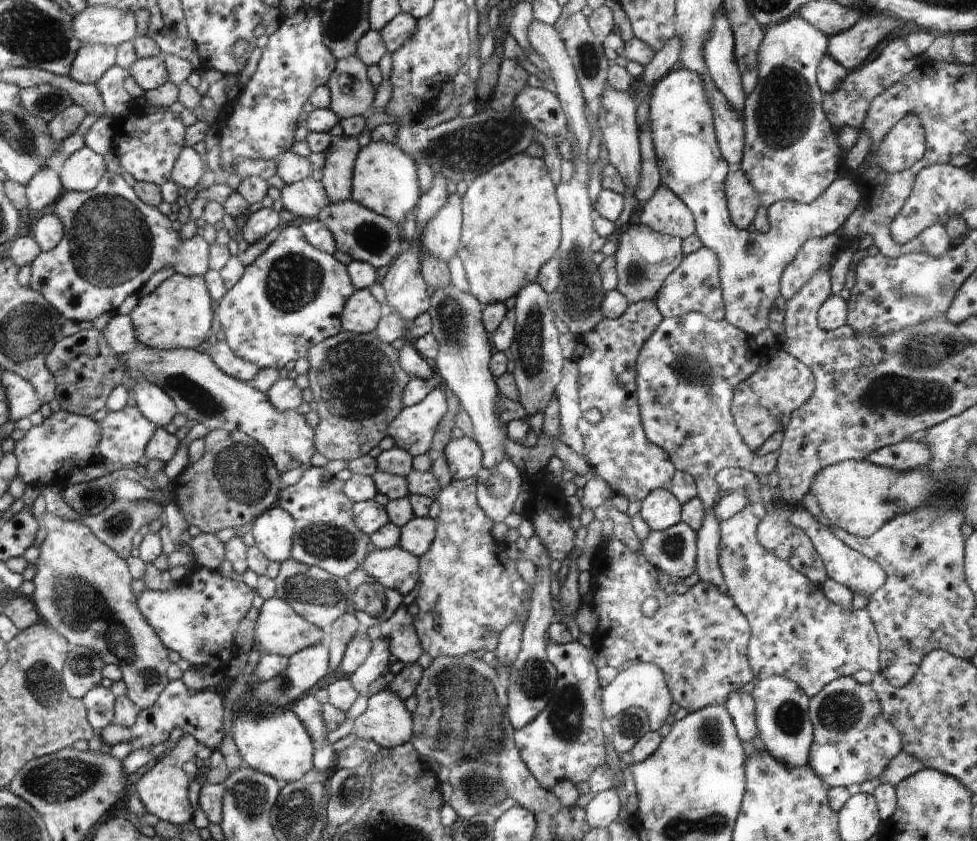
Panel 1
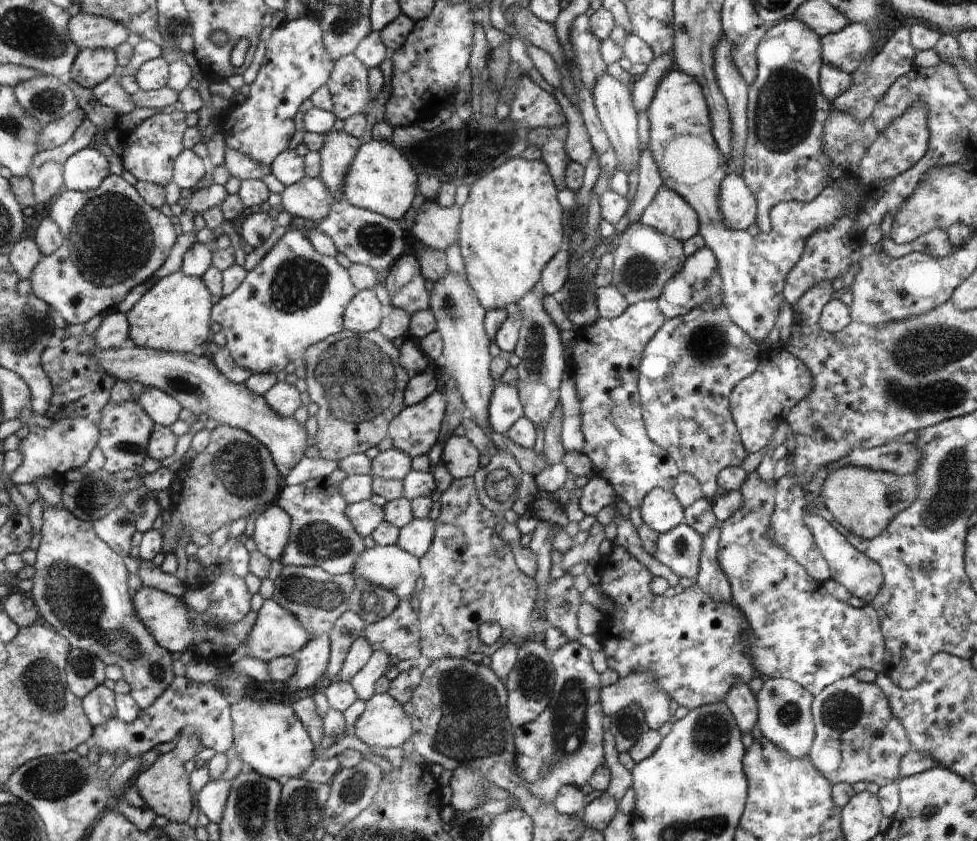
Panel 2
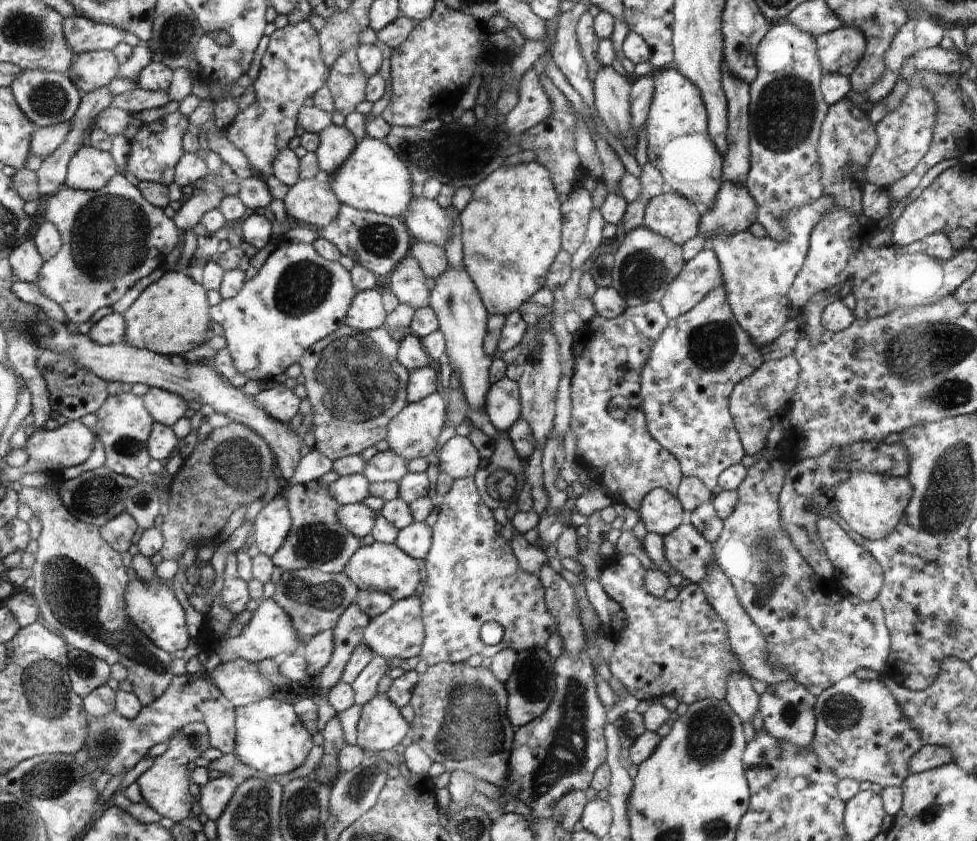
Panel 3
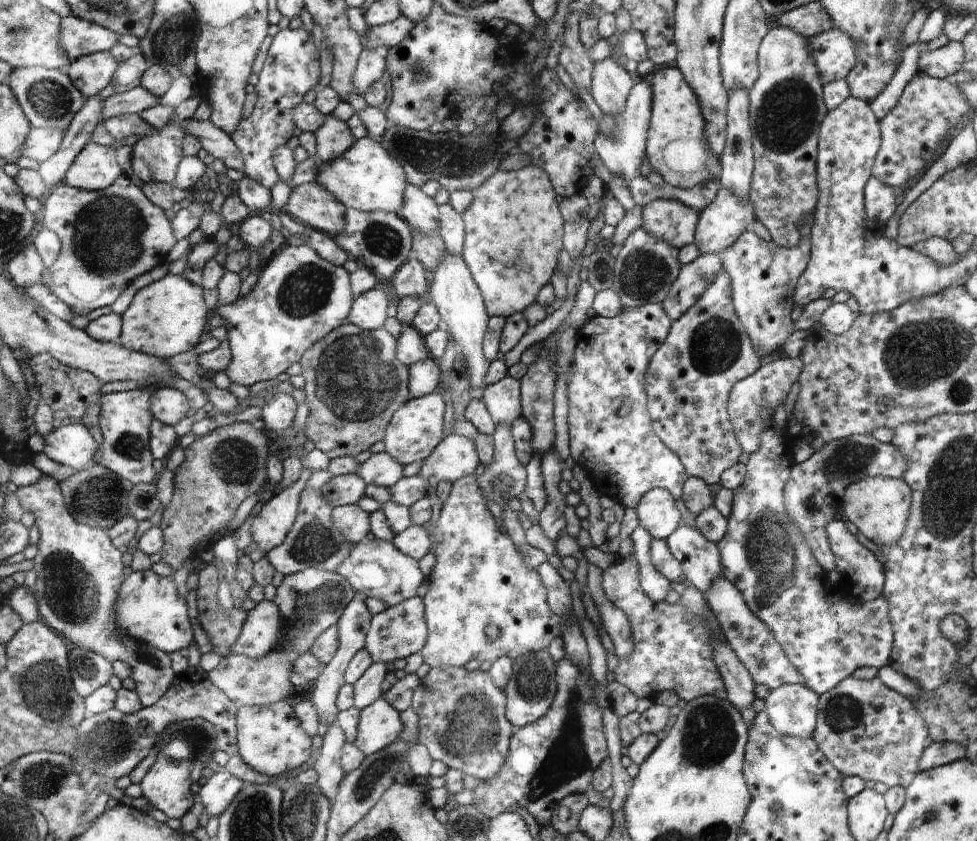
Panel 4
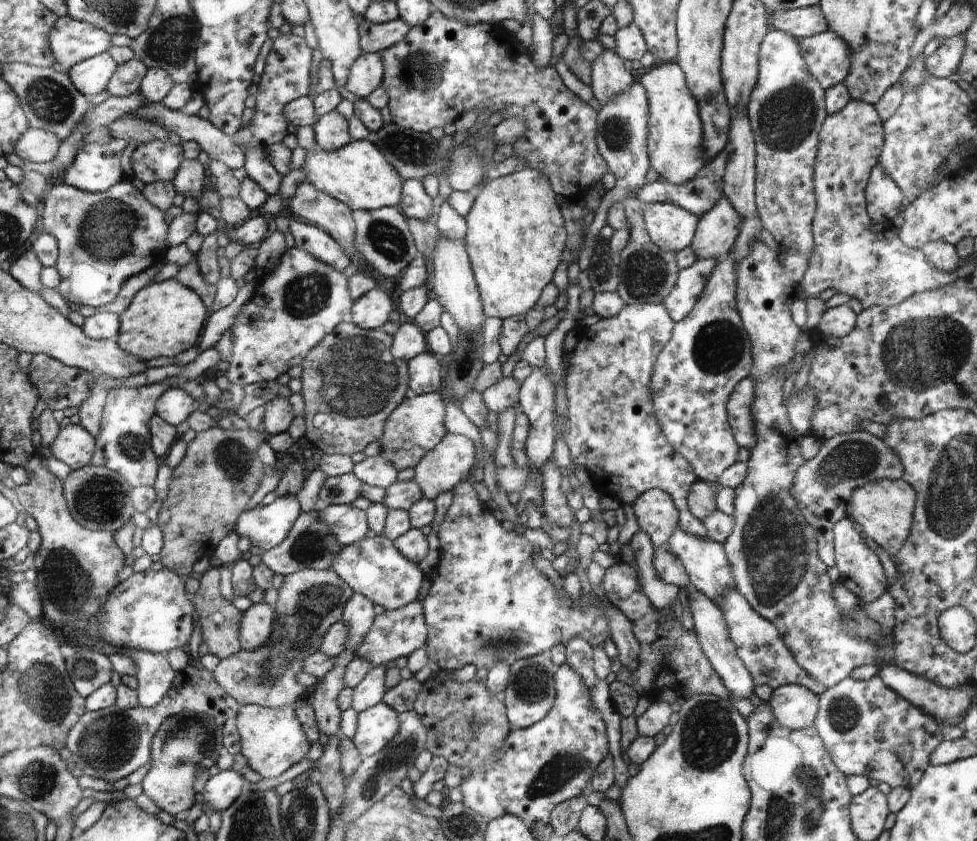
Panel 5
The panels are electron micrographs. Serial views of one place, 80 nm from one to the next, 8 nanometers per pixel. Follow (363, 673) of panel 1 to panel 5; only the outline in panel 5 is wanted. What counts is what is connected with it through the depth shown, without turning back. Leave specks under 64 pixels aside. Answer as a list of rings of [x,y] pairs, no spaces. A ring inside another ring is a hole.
[[[376,666],[368,670],[368,674],[354,686],[354,702],[351,708],[360,713],[383,701],[387,695],[387,670],[385,666]]]

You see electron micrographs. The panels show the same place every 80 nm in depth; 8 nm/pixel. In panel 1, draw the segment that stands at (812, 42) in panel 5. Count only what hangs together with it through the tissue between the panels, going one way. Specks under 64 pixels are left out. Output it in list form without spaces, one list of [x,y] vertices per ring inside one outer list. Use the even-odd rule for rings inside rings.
[[[872,12],[872,16],[860,18],[851,29],[829,36],[827,55],[847,71],[858,69],[880,40],[898,27],[901,28],[898,18]]]

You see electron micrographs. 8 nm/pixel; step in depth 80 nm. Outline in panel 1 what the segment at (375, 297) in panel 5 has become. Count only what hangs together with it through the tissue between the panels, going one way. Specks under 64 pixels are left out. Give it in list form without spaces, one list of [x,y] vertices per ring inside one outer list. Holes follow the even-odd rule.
[[[360,289],[347,300],[342,314],[342,330],[357,335],[372,333],[379,324],[380,312],[380,304],[370,290]]]

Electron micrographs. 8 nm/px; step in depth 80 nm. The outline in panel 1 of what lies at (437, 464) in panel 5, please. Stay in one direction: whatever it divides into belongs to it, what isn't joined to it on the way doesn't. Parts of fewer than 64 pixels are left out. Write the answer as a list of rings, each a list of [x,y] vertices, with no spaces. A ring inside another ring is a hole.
[[[473,438],[450,439],[443,450],[453,480],[470,479],[482,470],[482,448]]]

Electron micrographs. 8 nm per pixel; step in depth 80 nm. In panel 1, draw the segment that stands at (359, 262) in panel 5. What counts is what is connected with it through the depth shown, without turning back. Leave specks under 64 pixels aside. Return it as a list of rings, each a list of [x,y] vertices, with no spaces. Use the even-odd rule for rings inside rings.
[[[311,176],[285,185],[280,194],[283,208],[296,217],[316,219],[318,213],[331,202],[322,181]]]

